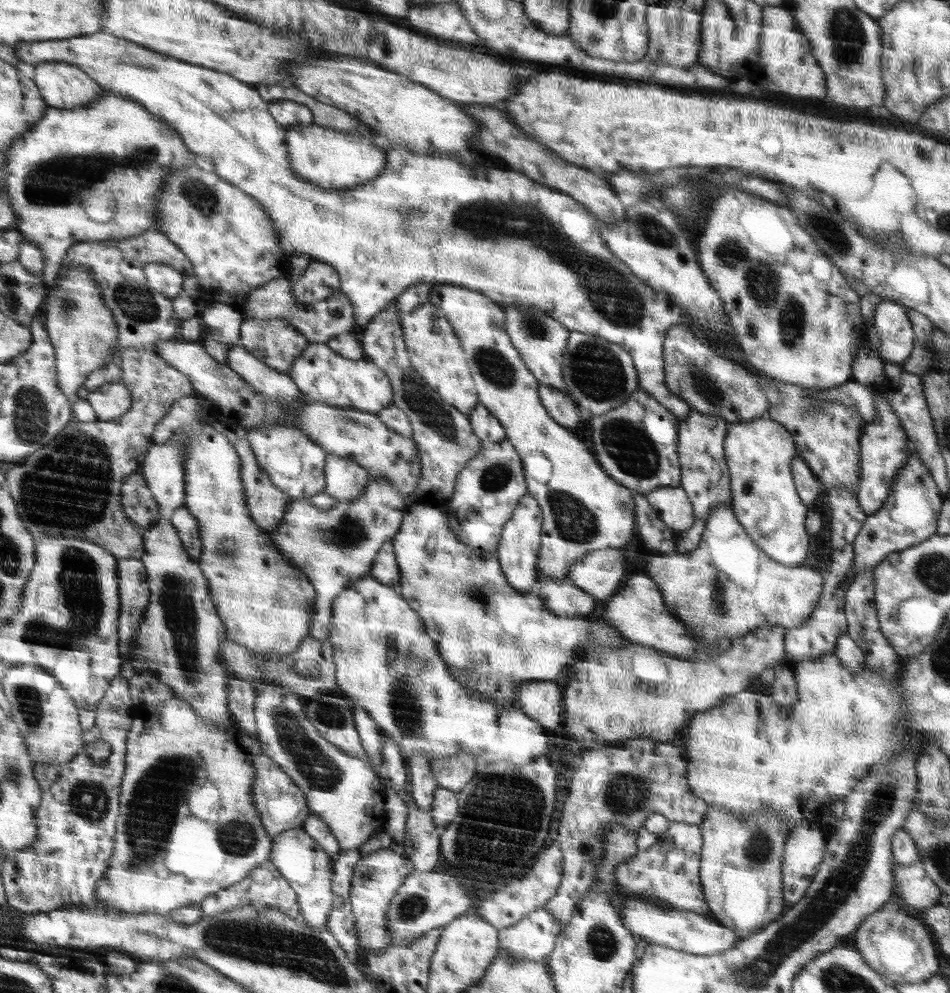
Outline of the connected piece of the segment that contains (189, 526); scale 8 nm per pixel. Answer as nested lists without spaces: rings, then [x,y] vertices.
[[[186,506],[170,515],[183,536],[187,552],[191,555],[193,561],[200,562],[204,551],[204,542],[198,518]]]

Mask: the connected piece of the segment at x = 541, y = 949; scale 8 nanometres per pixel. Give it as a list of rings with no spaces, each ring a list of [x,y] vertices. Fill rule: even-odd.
[[[542,906],[535,913],[523,918],[523,921],[508,929],[498,930],[499,946],[502,946],[507,956],[512,961],[533,961],[542,963],[546,961],[554,950],[556,938],[561,934],[562,929],[558,927],[555,918],[552,917]]]

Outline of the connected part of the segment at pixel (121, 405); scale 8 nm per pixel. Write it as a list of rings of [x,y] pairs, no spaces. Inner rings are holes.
[[[106,384],[98,390],[91,391],[89,399],[96,408],[101,420],[118,420],[132,410],[132,390],[126,384]]]

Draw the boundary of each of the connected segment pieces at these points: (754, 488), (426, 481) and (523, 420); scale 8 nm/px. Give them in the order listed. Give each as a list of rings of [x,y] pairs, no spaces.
[[[760,418],[756,419],[755,422],[731,424],[729,426],[728,435],[725,438],[724,451],[726,464],[729,470],[729,478],[731,479],[731,507],[732,510],[736,510],[736,514],[740,514],[740,522],[744,522],[744,530],[748,530],[747,533],[752,534],[752,538],[756,538],[756,542],[760,542],[760,548],[775,562],[790,567],[804,564],[804,560],[808,558],[810,536],[808,536],[807,526],[804,526],[804,520],[807,520],[808,508],[806,508],[806,504],[799,498],[798,487],[791,472],[792,463],[798,457],[796,438],[783,426],[783,424],[775,422],[774,419]]]
[[[396,300],[384,307],[378,316],[372,318],[363,329],[331,338],[327,343],[336,353],[354,360],[365,358],[389,376],[395,391],[394,404],[404,411],[411,422],[413,436],[421,458],[422,474],[417,492],[416,504],[433,506],[441,511],[448,508],[455,495],[456,482],[464,465],[479,454],[482,442],[474,434],[470,416],[457,411],[452,405],[444,402],[438,392],[424,380],[424,377],[412,366],[408,354],[407,341],[404,338],[403,325],[396,309]]]
[[[432,283],[432,290],[428,294],[428,301],[436,303],[444,311],[446,318],[451,322],[460,345],[465,352],[465,359],[472,373],[472,380],[476,387],[479,403],[482,403],[492,415],[499,419],[506,431],[506,440],[520,455],[528,468],[526,475],[527,493],[539,501],[543,511],[543,538],[539,549],[539,559],[536,562],[538,576],[565,580],[568,570],[584,559],[588,554],[599,550],[616,548],[622,549],[632,542],[636,532],[636,502],[631,488],[623,486],[602,470],[592,456],[592,452],[572,436],[566,427],[560,426],[551,418],[548,410],[542,403],[539,394],[539,379],[534,377],[526,367],[518,350],[504,329],[506,313],[499,303],[474,290],[461,286],[444,283]]]

